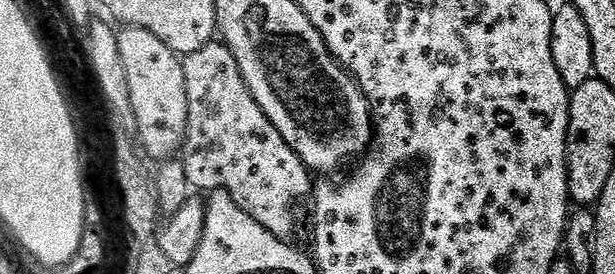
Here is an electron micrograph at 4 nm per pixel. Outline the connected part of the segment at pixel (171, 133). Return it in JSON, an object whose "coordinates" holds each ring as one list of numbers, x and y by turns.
{"coordinates":[[126,26,117,31,120,56,124,56,124,68,128,76,128,92,133,125,141,149,151,159,170,160,186,145,188,128,188,88,184,78,182,58,160,40,139,26]]}

